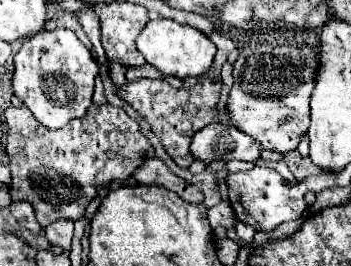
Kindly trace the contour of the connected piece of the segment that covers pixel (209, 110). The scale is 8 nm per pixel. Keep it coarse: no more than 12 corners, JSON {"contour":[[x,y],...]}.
{"contour":[[127,82],[129,102],[183,168],[191,136],[217,122],[221,82]]}

